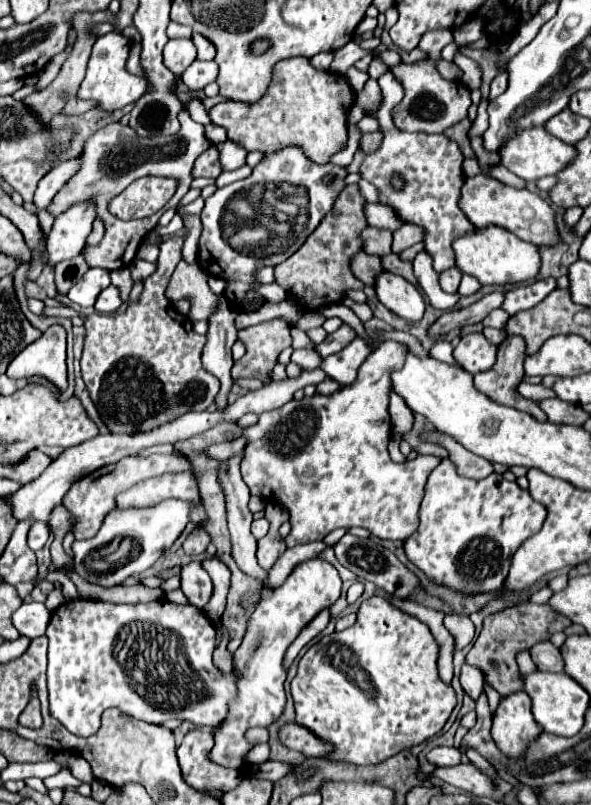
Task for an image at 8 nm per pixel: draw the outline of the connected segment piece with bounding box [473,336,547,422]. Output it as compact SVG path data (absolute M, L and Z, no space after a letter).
M507 336L499 344L497 352L497 362L491 370L487 372L477 372L475 386L481 390L485 396L488 396L503 406L517 408L521 412L531 414L537 420L547 420L541 408L533 400L525 400L517 394L517 384L523 378L523 362L527 358L527 344L521 336Z

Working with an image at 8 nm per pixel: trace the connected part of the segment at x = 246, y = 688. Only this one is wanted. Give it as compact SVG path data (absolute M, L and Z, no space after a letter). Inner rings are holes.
M315 558L301 562L289 578L273 590L271 596L265 596L249 620L247 634L243 638L243 644L233 654L233 668L237 670L241 682L237 686L237 702L229 706L229 714L223 722L223 726L215 728L215 746L211 750L211 760L227 766L245 770L243 756L251 748L251 744L243 738L243 732L251 726L269 726L285 706L285 690L283 682L287 676L287 670L281 666L283 654L297 638L303 626L307 626L321 610L331 608L335 600L341 596L341 576L333 564L327 560Z

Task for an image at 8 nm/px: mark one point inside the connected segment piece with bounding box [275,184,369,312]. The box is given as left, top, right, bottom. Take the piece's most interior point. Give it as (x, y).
(318, 274)

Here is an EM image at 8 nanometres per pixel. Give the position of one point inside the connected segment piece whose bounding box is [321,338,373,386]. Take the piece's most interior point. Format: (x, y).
(342, 367)

